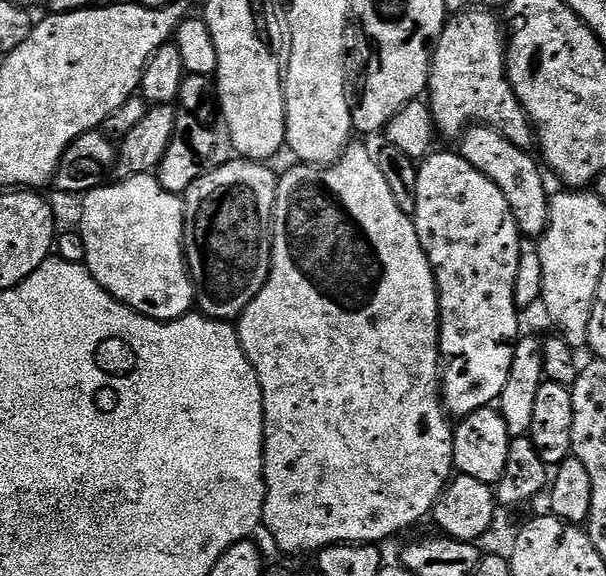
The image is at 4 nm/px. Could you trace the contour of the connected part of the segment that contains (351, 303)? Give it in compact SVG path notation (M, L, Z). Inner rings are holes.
M348 146L347 150L336 163L326 165L312 165L310 163L299 163L291 167L287 172L279 175L279 184L275 194L275 213L271 225L271 272L257 297L245 308L237 320L239 340L253 365L253 369L259 374L259 384L263 394L263 480L267 486L267 496L263 502L262 526L267 527L271 539L287 555L303 555L306 551L318 553L326 547L332 547L338 543L374 543L382 544L382 539L419 523L423 518L430 516L435 510L435 502L443 488L447 486L453 475L455 465L455 433L452 420L446 411L443 410L441 398L441 356L439 353L439 290L435 284L435 274L431 268L429 257L421 249L421 241L417 237L414 218L406 215L397 207L393 199L393 192L385 175L379 168L378 161L374 154L367 152L363 147Z

